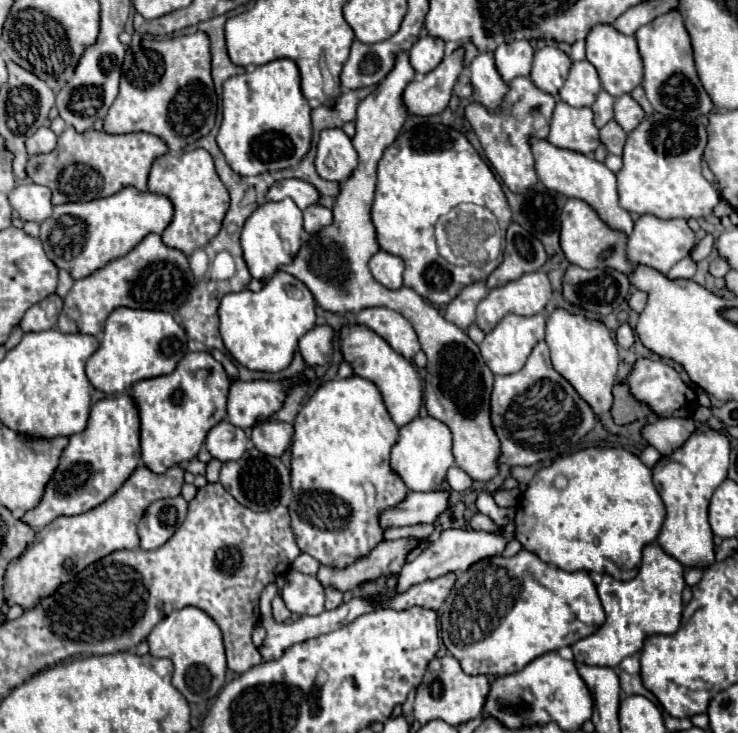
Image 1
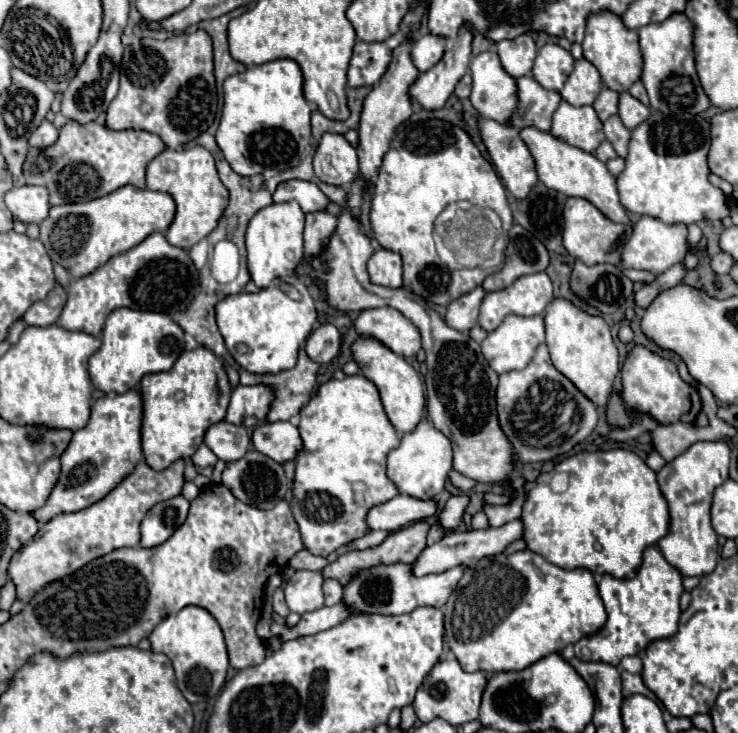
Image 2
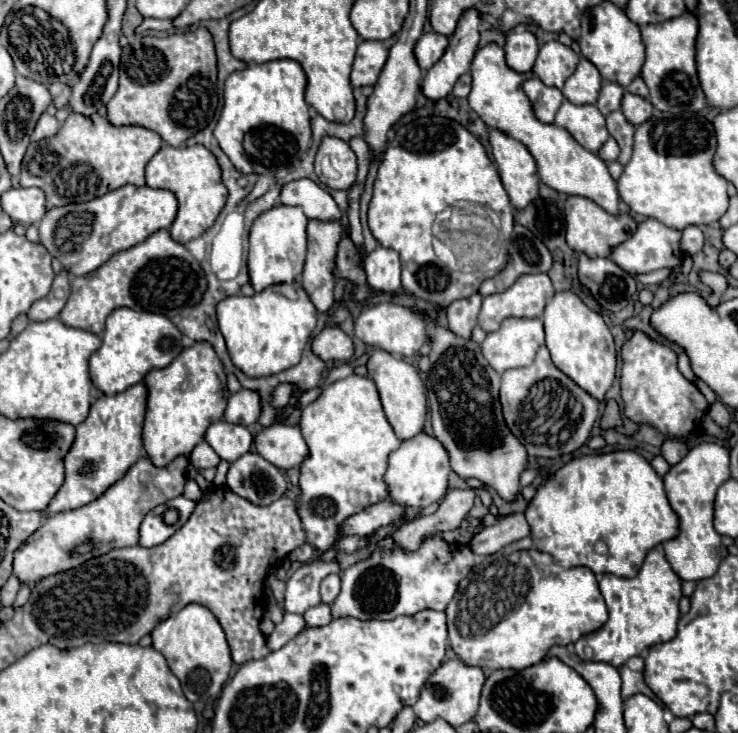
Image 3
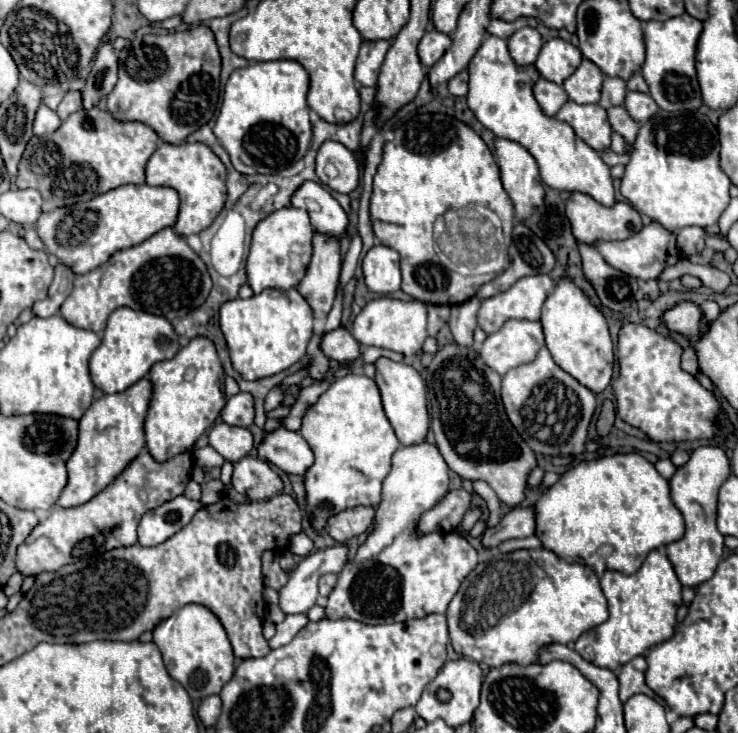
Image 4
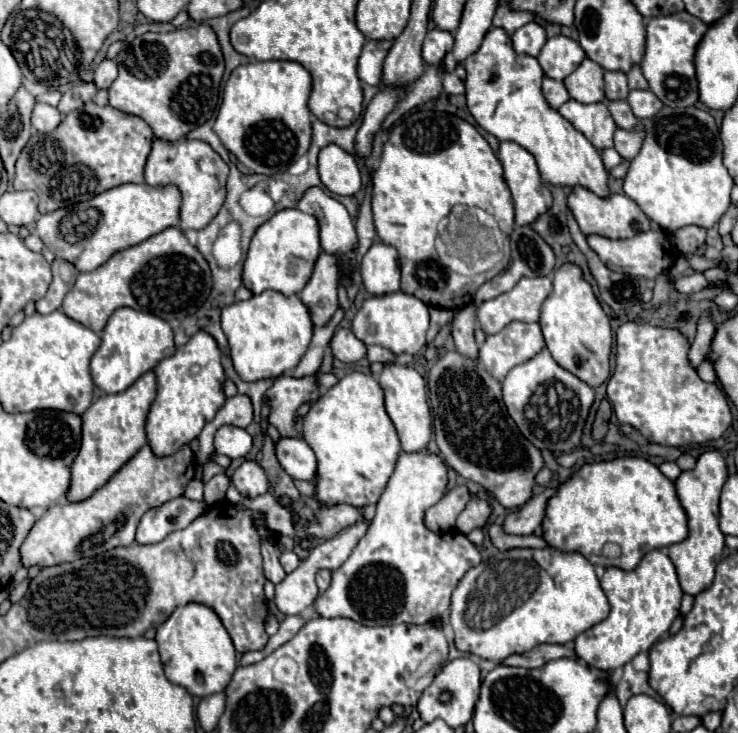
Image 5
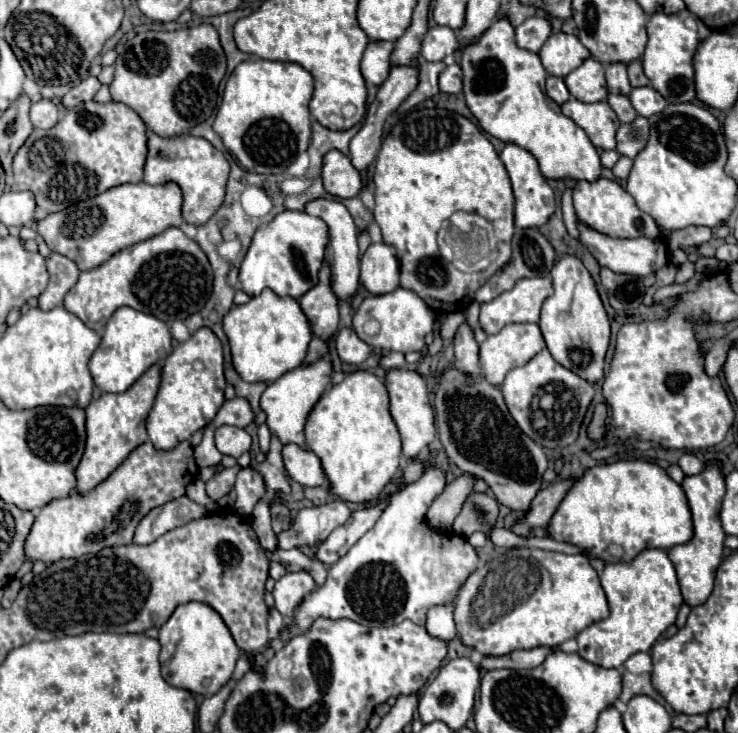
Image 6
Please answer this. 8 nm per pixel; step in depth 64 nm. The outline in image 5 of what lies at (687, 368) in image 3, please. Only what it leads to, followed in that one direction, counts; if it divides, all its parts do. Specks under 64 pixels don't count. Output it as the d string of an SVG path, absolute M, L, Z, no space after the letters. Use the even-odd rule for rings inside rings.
M710 313L701 314L694 342L691 343L688 352L688 360L694 368L697 368L705 360L715 334L715 323Z

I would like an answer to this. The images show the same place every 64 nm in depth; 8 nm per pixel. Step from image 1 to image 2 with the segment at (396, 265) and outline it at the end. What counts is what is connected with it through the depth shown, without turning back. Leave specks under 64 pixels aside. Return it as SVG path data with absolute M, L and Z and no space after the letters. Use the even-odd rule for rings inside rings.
M378 248L368 260L368 274L372 284L386 288L402 288L402 260L392 250Z

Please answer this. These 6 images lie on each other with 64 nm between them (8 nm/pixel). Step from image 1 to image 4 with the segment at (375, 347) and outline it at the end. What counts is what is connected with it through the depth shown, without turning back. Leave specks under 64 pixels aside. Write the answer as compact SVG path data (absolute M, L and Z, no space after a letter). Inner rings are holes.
M380 358L376 362L376 384L382 392L384 412L390 420L398 440L404 446L424 442L428 428L430 428L430 416L428 416L428 404L426 404L426 384L424 384L422 376L404 362L392 362L388 358Z

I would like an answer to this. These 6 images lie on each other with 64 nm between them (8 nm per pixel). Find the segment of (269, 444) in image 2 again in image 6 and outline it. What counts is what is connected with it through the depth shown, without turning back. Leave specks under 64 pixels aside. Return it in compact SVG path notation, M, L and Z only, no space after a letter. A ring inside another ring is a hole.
M288 444L282 450L284 456L284 466L286 472L292 480L296 480L302 486L322 486L326 484L326 474L322 468L320 458L308 450L304 452L302 448L296 448L296 444Z

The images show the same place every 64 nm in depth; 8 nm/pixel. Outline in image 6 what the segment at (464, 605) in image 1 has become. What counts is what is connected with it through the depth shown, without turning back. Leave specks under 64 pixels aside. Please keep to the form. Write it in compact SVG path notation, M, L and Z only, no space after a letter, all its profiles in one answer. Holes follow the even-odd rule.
M512 548L492 558L466 580L456 598L456 628L462 642L490 656L538 646L556 648L606 616L606 594L586 556L532 548Z

